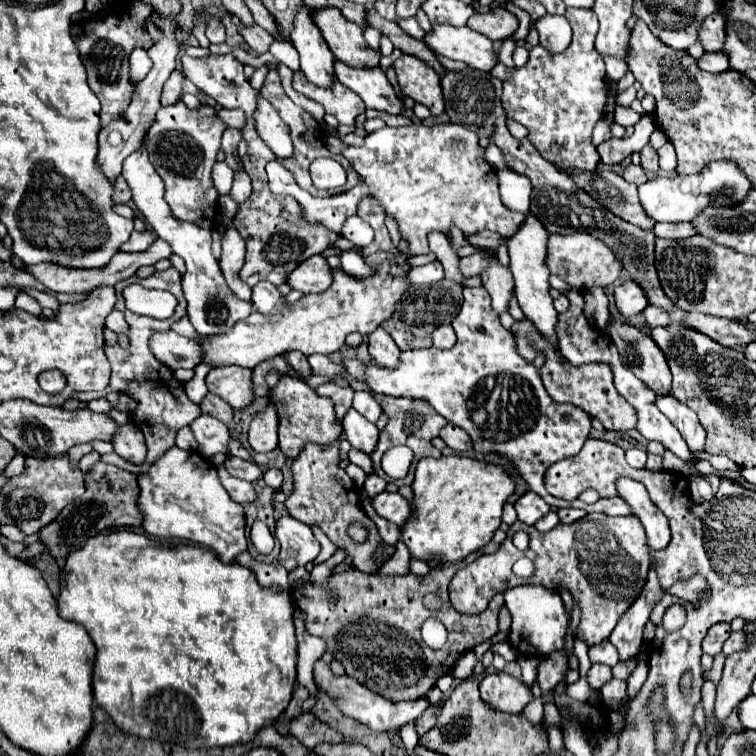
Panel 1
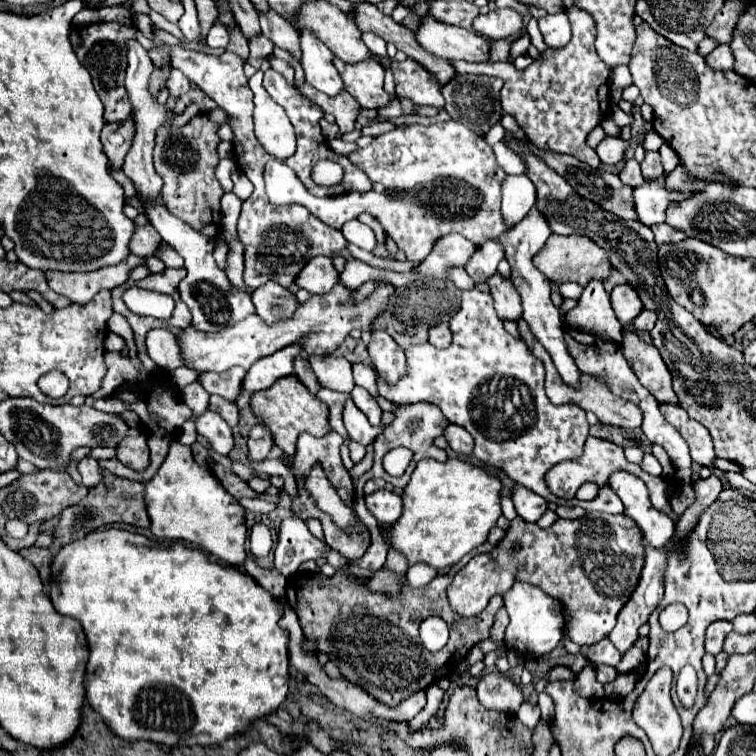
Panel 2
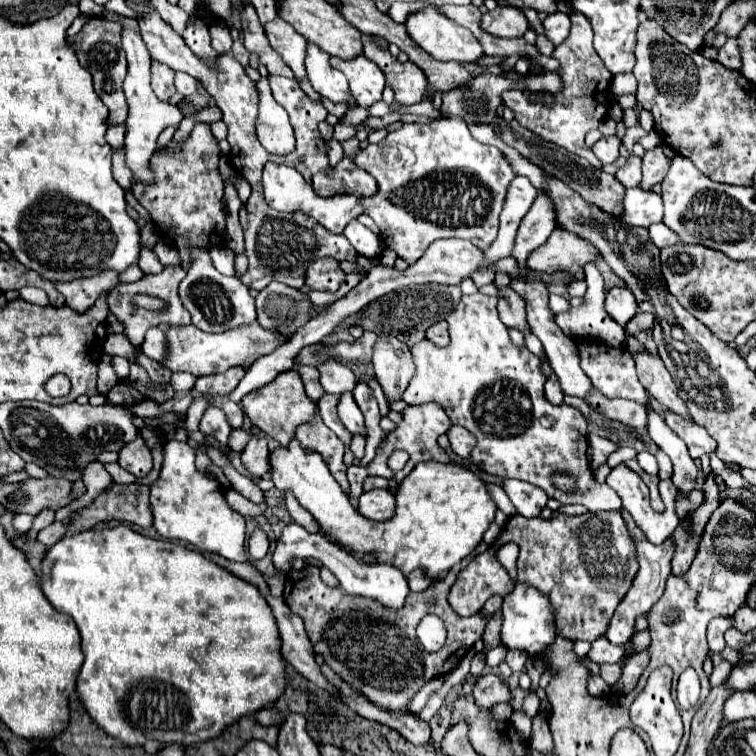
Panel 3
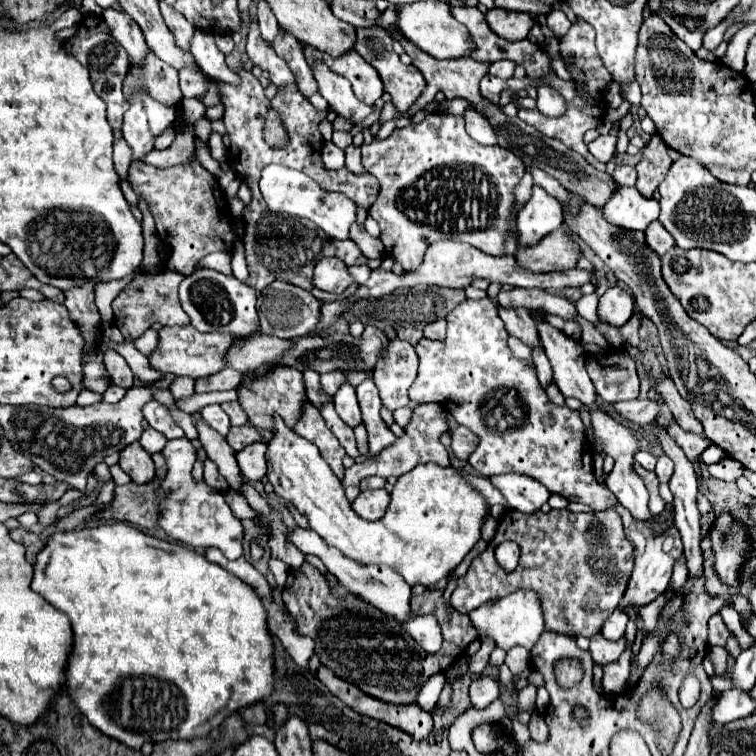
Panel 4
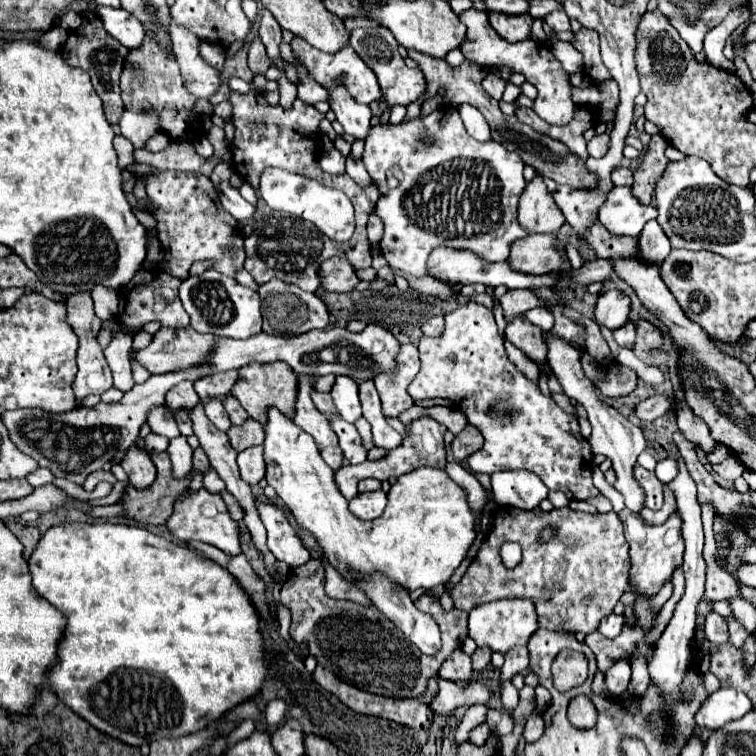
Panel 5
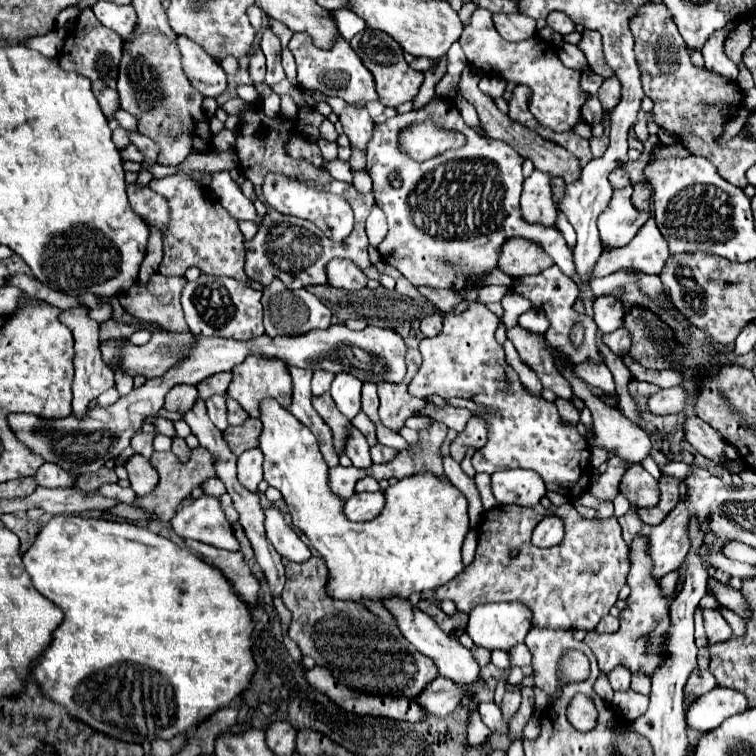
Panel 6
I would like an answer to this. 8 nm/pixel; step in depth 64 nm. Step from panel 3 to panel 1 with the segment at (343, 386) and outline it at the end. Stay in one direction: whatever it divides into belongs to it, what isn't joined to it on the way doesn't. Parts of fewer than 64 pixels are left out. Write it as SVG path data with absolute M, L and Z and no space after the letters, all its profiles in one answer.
M314 354L314 356L308 356L308 362L314 370L314 374L322 374L322 376L334 376L338 372L342 372L344 368L334 364L328 356L322 356L322 354Z

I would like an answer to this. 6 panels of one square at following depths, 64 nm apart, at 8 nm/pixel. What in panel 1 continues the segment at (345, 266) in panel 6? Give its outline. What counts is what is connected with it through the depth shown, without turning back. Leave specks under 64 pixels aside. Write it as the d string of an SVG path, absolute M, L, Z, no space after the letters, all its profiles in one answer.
M324 256L308 258L286 276L286 284L302 294L324 292L326 288L330 288L330 282L332 282L332 268L326 264Z

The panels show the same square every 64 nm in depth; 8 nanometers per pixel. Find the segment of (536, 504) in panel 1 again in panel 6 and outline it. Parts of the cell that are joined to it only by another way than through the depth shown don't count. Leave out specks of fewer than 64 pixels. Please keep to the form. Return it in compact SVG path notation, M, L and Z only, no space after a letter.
M502 470L492 474L492 492L498 504L536 506L546 494L542 478L532 470Z

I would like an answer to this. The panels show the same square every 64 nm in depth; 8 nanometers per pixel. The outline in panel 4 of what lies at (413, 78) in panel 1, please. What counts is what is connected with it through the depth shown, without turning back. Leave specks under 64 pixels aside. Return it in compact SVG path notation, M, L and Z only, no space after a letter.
M358 28L358 42L356 42L356 52L366 60L370 62L380 78L384 80L384 90L392 96L392 102L394 106L400 110L400 112L406 112L416 100L418 96L422 94L424 86L426 86L426 80L422 76L422 72L416 68L416 66L406 66L400 62L398 54L392 50L392 38L388 34L384 34L384 30L376 30L376 28Z

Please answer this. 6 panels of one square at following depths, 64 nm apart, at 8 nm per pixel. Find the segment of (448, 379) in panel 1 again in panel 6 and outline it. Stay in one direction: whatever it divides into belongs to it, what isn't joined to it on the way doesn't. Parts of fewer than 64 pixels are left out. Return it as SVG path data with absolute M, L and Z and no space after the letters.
M470 302L460 314L446 314L444 330L434 338L420 340L422 366L408 390L416 398L458 396L482 406L474 410L474 416L488 422L488 442L472 456L476 472L492 474L508 468L528 468L542 476L546 490L578 498L592 480L590 444L578 434L574 424L562 422L554 402L528 392L518 374L506 364L504 348L494 338L496 328L498 316L480 302Z

